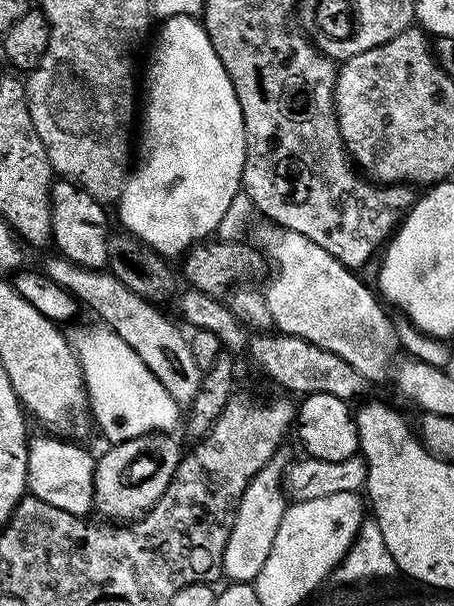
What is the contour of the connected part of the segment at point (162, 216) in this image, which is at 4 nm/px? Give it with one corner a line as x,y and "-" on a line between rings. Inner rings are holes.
174,16
165,18
159,23
155,31
156,43
152,46
152,55
148,58
148,71
142,74
142,122
144,118
144,131
139,131
138,146
144,149
144,159
135,163
134,169
128,175
128,183
118,203
120,209
119,224
141,244
157,251
168,260
179,259
188,247
205,241
209,236
215,235
220,229
222,216
226,216
226,208
230,208
230,200
241,193
244,180
244,157
246,144
244,143
244,121
242,108
238,108
238,96
234,92
234,84
230,84
230,76
226,76
226,68
222,68
222,60
218,60
218,52
214,52
214,44
210,44
210,36
204,30
204,23
199,17

